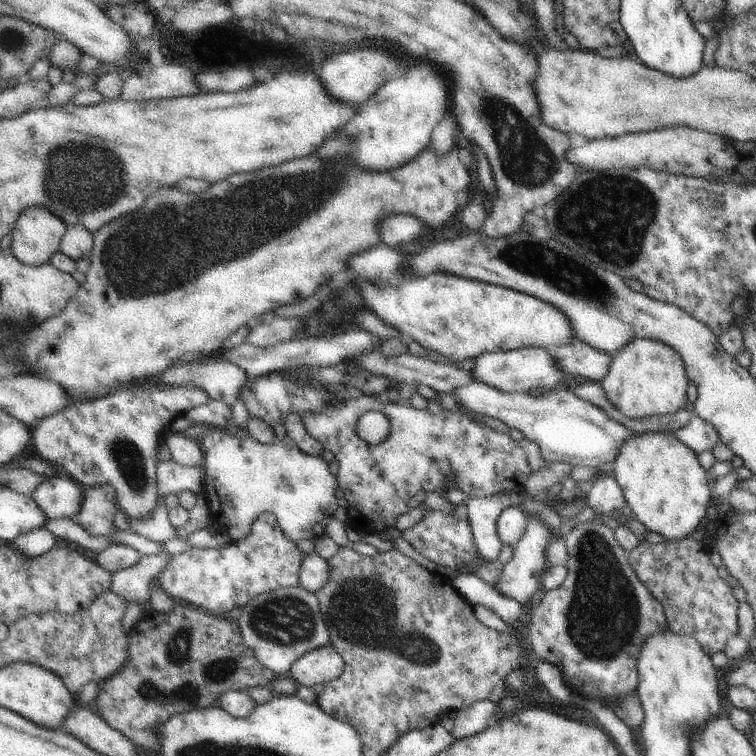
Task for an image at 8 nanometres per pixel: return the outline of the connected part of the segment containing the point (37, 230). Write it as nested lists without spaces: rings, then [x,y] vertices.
[[[26,208],[16,221],[12,234],[12,254],[30,266],[40,266],[59,251],[67,225],[52,210]]]

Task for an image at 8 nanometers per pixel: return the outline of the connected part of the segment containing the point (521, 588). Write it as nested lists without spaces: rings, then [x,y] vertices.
[[[527,517],[527,527],[522,540],[514,549],[512,560],[503,566],[502,574],[494,584],[496,592],[502,596],[508,596],[520,604],[526,604],[538,590],[542,589],[542,578],[548,562],[545,557],[545,551],[553,537],[546,524],[540,518]]]

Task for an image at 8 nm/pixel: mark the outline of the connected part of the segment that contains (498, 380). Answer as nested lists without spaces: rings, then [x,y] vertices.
[[[521,348],[508,352],[484,353],[474,361],[474,367],[470,370],[474,383],[486,384],[500,392],[522,394],[538,388],[550,390],[569,382],[564,372],[558,370],[553,355],[548,354],[544,348]]]

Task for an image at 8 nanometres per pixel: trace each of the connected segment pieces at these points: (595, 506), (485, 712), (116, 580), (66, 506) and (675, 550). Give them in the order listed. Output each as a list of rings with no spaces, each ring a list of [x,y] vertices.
[[[608,476],[605,479],[598,479],[590,488],[589,493],[585,496],[589,509],[595,514],[610,514],[614,510],[627,511],[628,506],[620,486],[616,479]]]
[[[485,700],[476,702],[476,704],[468,706],[468,708],[462,708],[460,712],[455,712],[453,715],[454,727],[450,732],[454,742],[482,732],[493,722],[493,717],[499,713],[497,705],[495,702]]]
[[[164,551],[154,555],[142,555],[140,562],[137,562],[136,566],[126,568],[126,570],[118,571],[112,575],[111,591],[123,596],[127,601],[138,602],[140,606],[144,606],[145,611],[154,611],[150,609],[150,582],[161,574],[172,557],[168,552]]]
[[[54,477],[45,479],[32,494],[38,508],[48,518],[70,518],[80,516],[82,508],[82,490],[74,479]]]
[[[692,537],[662,544],[642,540],[628,553],[628,559],[640,582],[662,604],[670,632],[694,636],[704,654],[711,657],[722,652],[730,638],[739,636],[740,602],[732,594],[732,583],[723,580],[710,561],[709,551],[709,547]]]

